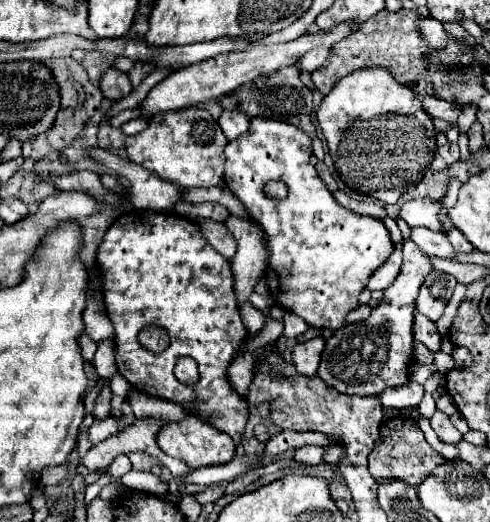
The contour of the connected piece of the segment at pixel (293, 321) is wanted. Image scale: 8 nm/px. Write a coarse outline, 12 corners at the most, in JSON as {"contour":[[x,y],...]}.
{"contour":[[285,313],[283,337],[303,335],[309,325],[293,315]]}

